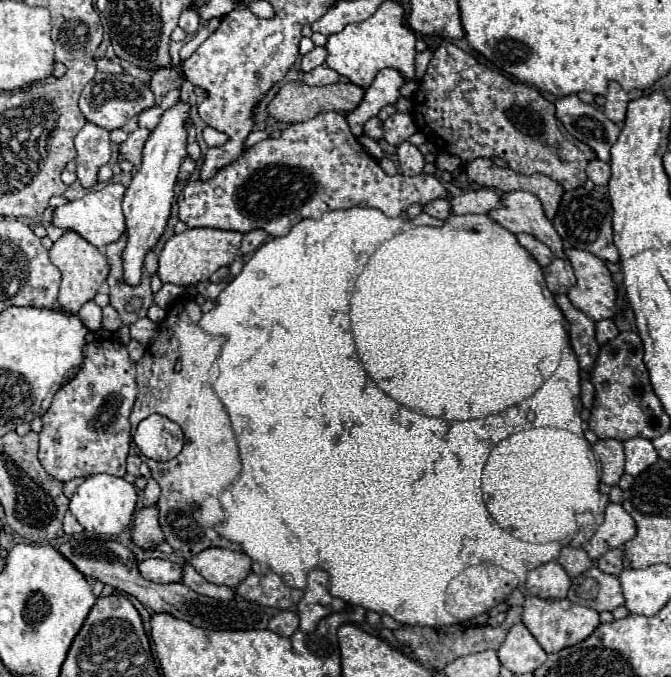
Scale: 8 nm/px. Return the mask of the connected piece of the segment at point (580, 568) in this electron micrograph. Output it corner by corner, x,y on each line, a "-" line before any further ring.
563,547
557,561
563,565
563,569
565,569
571,577
581,575
581,573
587,571
589,567
593,567
593,561
587,557
585,549
581,549
581,547
577,547
577,549
575,549
575,547

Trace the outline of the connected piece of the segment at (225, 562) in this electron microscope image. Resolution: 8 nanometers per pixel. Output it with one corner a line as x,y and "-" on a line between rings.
221,547
203,549
201,553
197,553
197,557
191,557
189,563
209,583
227,585
231,589
235,589
251,571
251,559
245,553

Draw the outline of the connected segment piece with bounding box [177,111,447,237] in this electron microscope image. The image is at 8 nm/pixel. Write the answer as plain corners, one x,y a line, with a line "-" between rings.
319,113
317,117
289,125
279,139
261,141
249,149
245,149
233,163
219,169
207,181
189,181
179,195
179,219
187,227
211,227
225,231
249,233
253,229
263,229
271,237
281,237
289,233
297,221
303,219
319,219
327,211
335,209
351,209
351,207
373,207
381,209
387,217
399,217
413,203
425,205
429,201
445,197
445,187
427,173
405,177
401,173
389,177
383,173
379,163
363,151
357,137
349,131
347,117
341,113

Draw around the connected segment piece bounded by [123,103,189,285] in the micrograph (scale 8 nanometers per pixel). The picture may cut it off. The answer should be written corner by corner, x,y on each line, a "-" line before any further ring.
177,103
169,111
163,113
159,125
151,131
145,149
143,149
143,163
139,171
133,175
129,189
123,197
123,213
125,213
125,227
127,227
127,245
123,249
123,281
127,285
139,285
141,283
141,271
143,261
149,251
157,245
161,233
167,227
169,213
171,213
171,201
173,201
173,187
177,181
177,173
181,167
181,161
185,159
187,151
187,131
185,131
185,119
189,117
189,107
183,103

